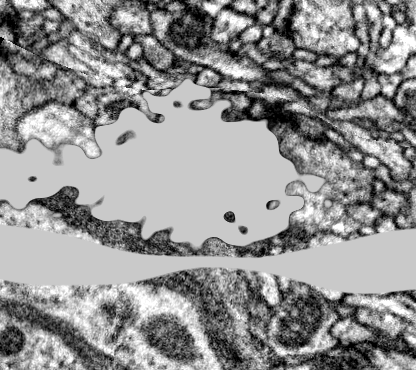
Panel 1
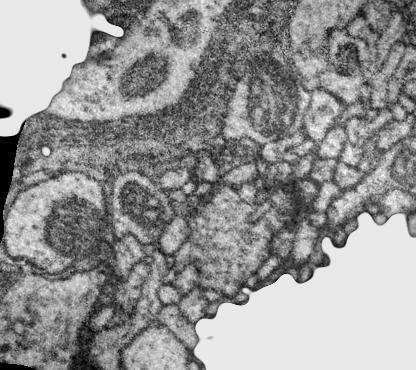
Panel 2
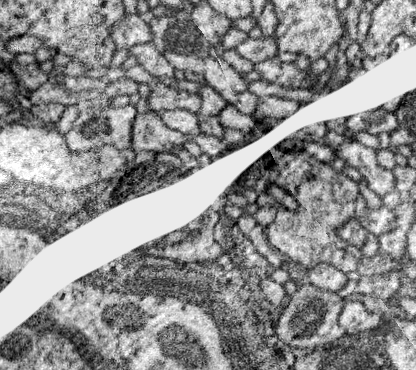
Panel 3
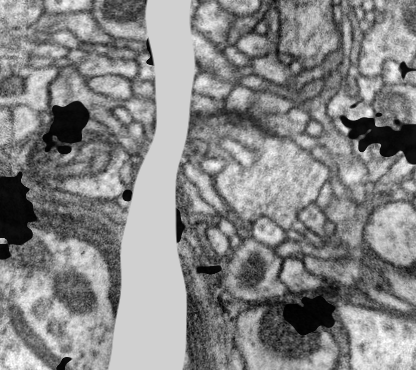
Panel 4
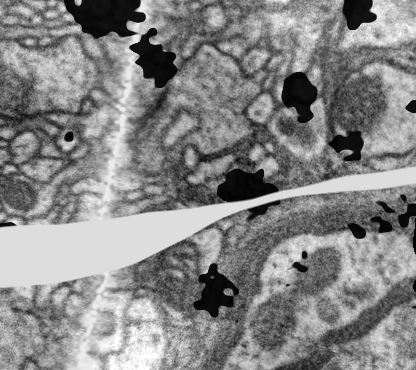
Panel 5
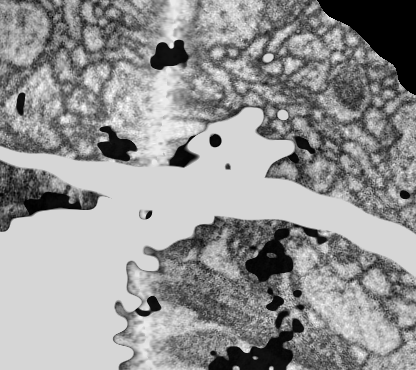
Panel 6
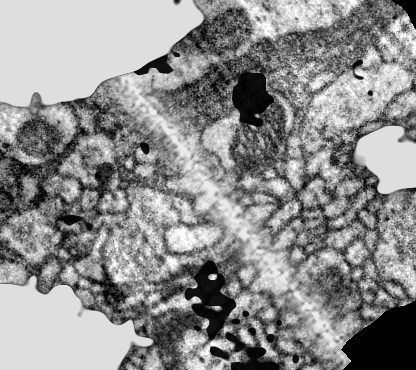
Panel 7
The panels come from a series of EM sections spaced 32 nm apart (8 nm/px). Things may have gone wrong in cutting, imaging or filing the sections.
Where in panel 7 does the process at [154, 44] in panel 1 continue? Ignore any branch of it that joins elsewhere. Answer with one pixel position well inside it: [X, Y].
[339, 239]

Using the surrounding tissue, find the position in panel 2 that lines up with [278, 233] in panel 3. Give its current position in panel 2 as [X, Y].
[230, 199]

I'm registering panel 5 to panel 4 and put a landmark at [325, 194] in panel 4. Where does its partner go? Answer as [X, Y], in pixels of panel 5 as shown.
[230, 48]

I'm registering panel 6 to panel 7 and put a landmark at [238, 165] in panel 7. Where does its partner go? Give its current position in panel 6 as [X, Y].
[237, 230]

